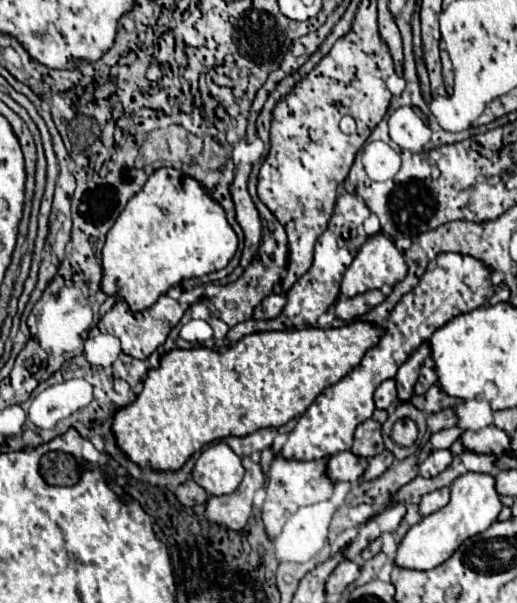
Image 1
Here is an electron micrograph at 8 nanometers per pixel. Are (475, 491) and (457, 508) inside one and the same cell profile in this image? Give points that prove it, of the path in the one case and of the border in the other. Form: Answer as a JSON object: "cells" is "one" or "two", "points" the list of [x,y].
{"cells":"one","points":[[471,506]]}

